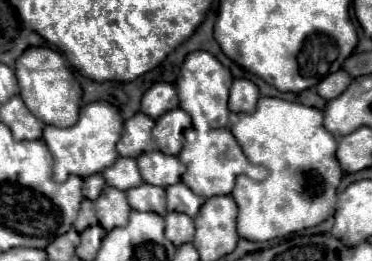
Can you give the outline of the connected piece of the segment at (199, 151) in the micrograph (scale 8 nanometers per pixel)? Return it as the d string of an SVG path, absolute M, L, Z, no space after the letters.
M189 128L185 132L185 146L179 154L179 160L185 164L187 172L183 174L183 182L199 196L211 198L217 194L231 194L235 186L235 178L239 174L247 174L255 180L261 180L257 166L253 166L245 154L241 154L241 148L237 146L237 140L227 128L219 130L207 130L207 132L197 132L195 128Z

